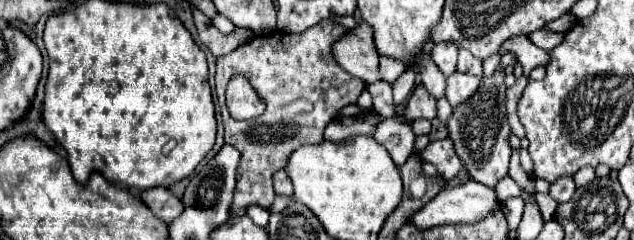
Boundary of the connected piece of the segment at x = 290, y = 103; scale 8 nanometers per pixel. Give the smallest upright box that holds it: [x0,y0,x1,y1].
[216,19,364,215]

